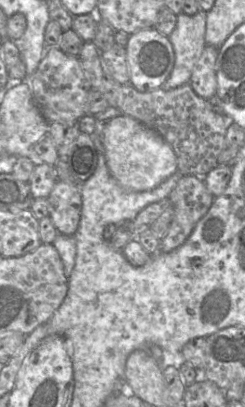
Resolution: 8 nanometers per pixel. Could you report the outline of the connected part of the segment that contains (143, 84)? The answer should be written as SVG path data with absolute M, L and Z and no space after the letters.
M145 28L129 35L125 46L131 84L140 92L160 88L169 77L175 54L169 37L155 28Z

